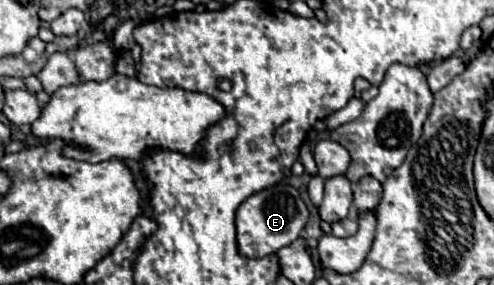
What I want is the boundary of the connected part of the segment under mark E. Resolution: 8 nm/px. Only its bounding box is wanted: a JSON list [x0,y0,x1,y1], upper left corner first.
[236,184,308,258]

